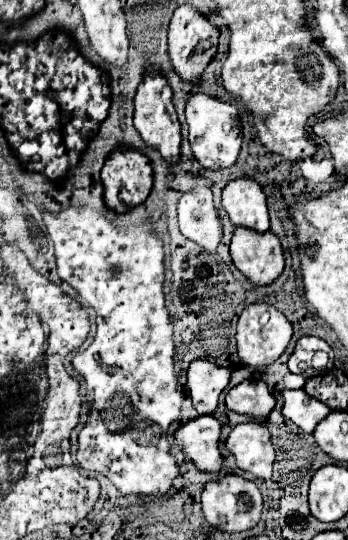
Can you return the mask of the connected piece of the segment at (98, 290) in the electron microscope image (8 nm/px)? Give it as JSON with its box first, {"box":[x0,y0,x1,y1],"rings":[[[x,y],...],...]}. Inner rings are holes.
{"box":[44,206,182,496],"rings":[[[70,206],[68,212],[52,214],[44,210],[44,224],[56,248],[56,270],[60,280],[76,288],[78,296],[96,310],[96,336],[94,342],[72,358],[74,368],[88,384],[90,414],[80,432],[80,466],[96,470],[110,478],[120,494],[148,494],[162,496],[170,490],[172,480],[178,476],[176,458],[170,454],[166,430],[180,416],[182,394],[178,392],[178,378],[174,374],[174,328],[164,302],[164,254],[154,234],[144,228],[130,232],[132,226],[118,228],[104,214],[94,208]],[[134,438],[160,438],[154,444],[138,444]]]}

